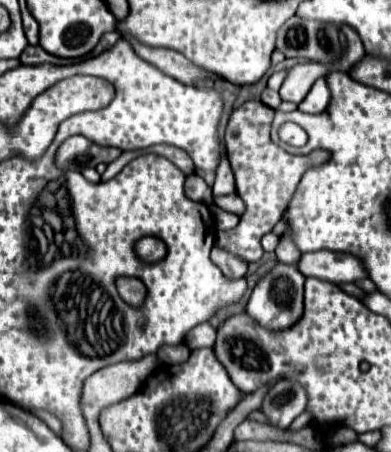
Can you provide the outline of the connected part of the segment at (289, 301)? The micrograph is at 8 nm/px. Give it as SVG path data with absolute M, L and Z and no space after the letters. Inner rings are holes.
M279 262L255 286L255 290L253 290L251 298L249 298L249 304L247 304L247 314L257 324L261 324L263 328L269 328L269 330L285 330L285 328L291 328L303 316L303 282L305 282L305 276L297 270L297 266L281 264Z

